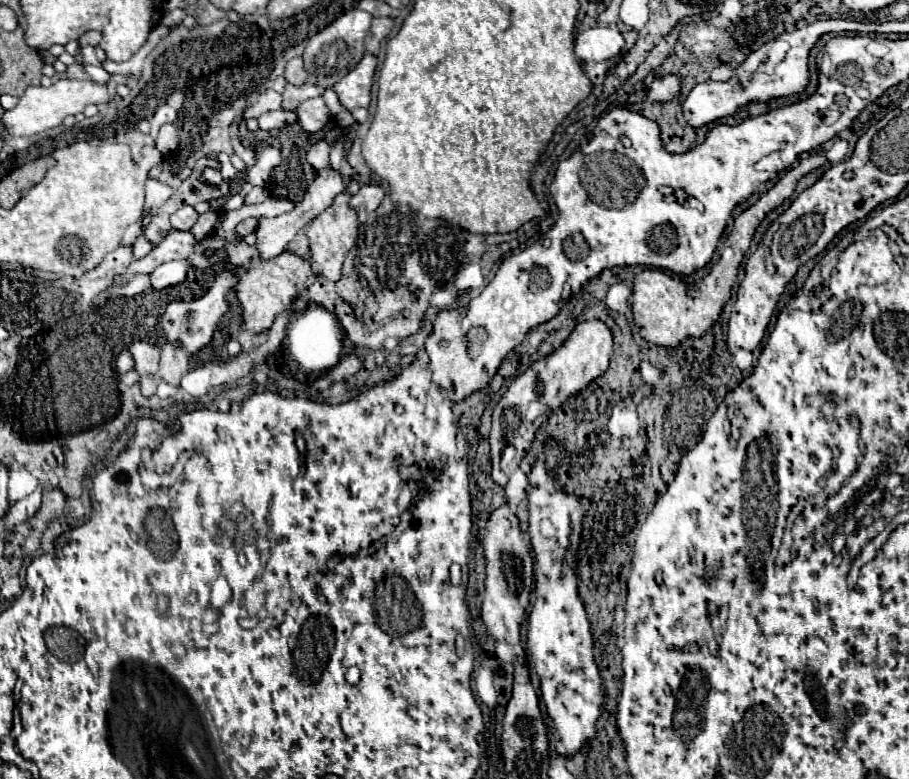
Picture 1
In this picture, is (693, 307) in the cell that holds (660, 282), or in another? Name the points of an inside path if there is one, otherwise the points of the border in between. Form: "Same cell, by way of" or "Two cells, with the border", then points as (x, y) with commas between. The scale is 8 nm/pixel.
Same cell, by way of (674, 288)

